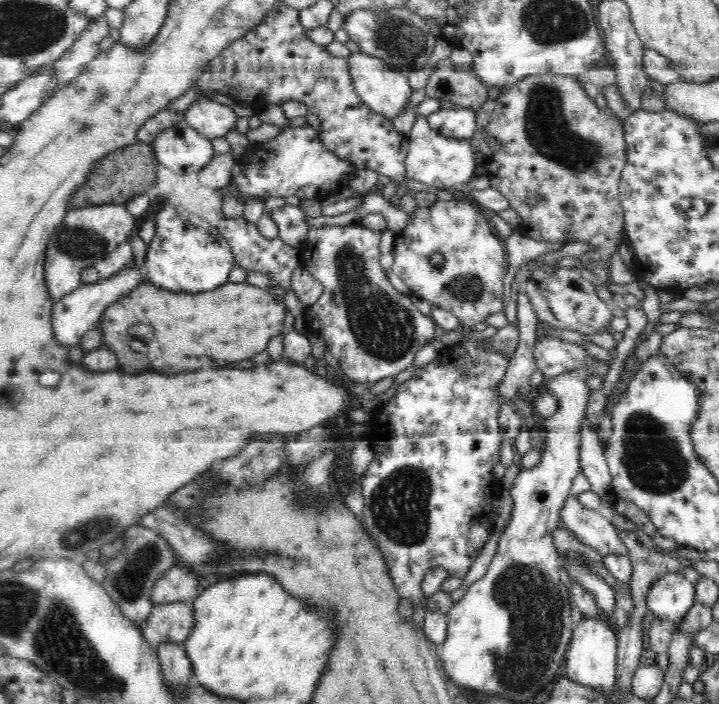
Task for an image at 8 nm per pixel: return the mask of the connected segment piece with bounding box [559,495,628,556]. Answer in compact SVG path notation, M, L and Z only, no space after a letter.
M568 495L559 513L562 527L603 556L627 556L628 549L620 540L618 529L596 510L583 507L576 497Z

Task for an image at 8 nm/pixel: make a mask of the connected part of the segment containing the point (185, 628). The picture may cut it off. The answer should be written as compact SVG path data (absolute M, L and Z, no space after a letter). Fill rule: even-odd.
M174 602L156 605L147 618L148 624L146 624L146 628L141 630L147 646L157 650L160 642L184 644L190 633L192 633L194 626L196 626L194 615L192 602Z

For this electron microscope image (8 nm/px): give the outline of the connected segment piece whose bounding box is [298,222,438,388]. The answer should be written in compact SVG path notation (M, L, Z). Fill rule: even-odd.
M353 222L346 226L326 225L310 228L306 240L302 240L298 247L302 267L324 287L318 300L305 309L307 331L324 339L332 356L338 361L342 373L350 378L350 385L356 382L370 388L382 379L396 377L402 370L414 365L416 353L436 338L438 330L432 317L420 313L410 296L394 288L378 263L381 255L380 238L387 229L388 227L384 230L368 228L368 224L361 222Z

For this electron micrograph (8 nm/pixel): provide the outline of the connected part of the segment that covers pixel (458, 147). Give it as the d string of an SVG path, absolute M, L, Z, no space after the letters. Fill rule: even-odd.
M415 115L415 120L410 130L410 134L406 136L409 141L408 155L405 159L405 165L407 168L406 179L408 180L418 180L422 184L427 184L428 186L433 186L434 188L441 190L458 190L460 186L468 183L468 181L474 176L474 169L476 166L475 162L475 152L472 145L470 145L470 140L460 140L459 138L448 138L438 132L434 132L430 128L429 122L426 116Z

